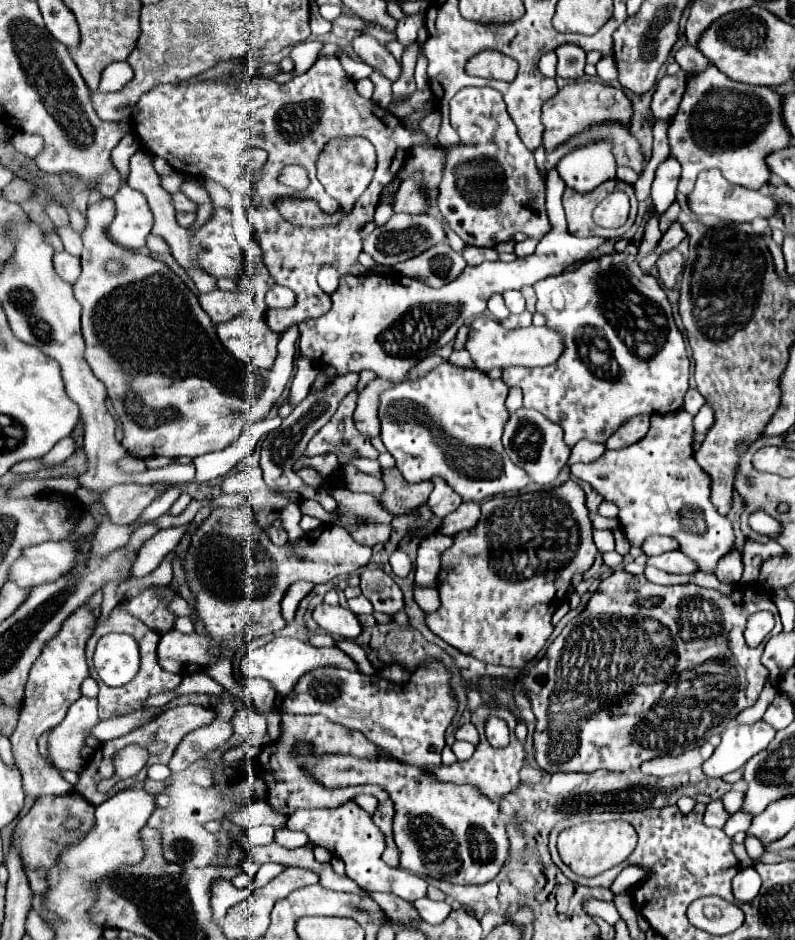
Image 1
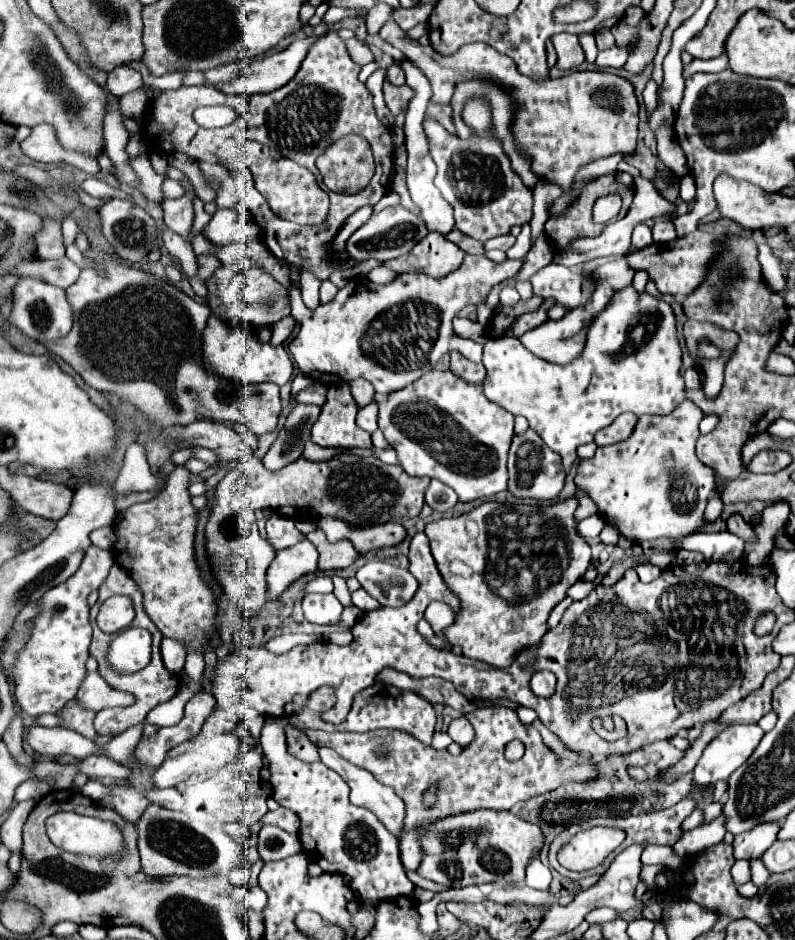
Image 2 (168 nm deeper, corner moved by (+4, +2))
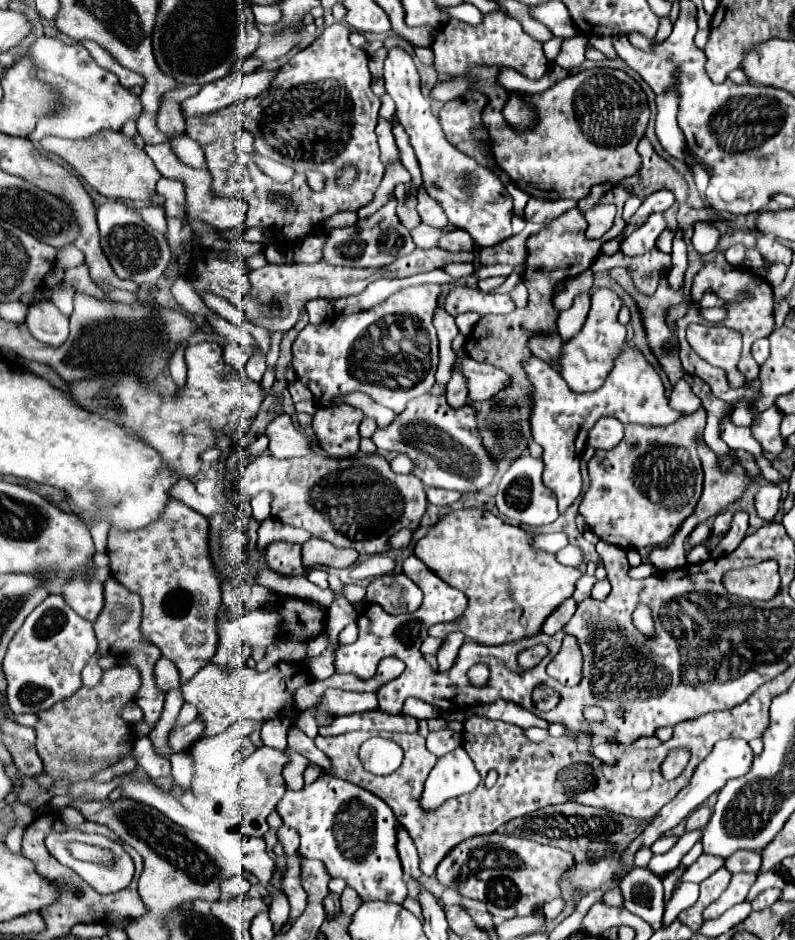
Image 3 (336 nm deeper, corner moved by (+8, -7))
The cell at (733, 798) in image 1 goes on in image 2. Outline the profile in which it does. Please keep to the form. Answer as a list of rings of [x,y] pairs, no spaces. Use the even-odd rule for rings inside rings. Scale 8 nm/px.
[[[705,803],[703,805],[703,823],[711,823],[713,819],[717,819],[721,815],[721,803]]]

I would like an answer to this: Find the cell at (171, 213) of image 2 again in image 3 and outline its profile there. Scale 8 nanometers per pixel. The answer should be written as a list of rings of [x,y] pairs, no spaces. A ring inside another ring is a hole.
[[[161,178],[157,182],[157,194],[165,196],[165,213],[167,218],[185,217],[185,188],[179,180]]]

